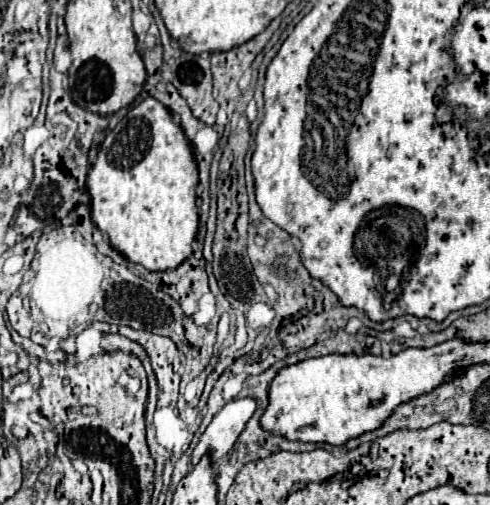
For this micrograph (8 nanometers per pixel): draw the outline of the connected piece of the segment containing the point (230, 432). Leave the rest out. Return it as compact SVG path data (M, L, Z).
M235 398L227 402L203 432L199 444L193 450L191 462L197 464L205 454L211 456L211 462L223 458L233 448L233 444L237 442L239 434L243 432L245 424L249 422L255 410L257 410L255 398Z

